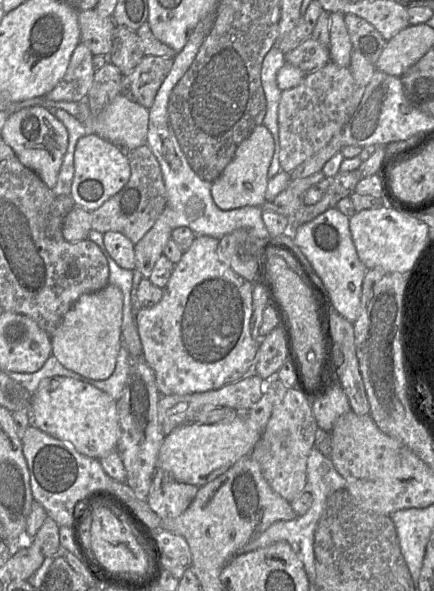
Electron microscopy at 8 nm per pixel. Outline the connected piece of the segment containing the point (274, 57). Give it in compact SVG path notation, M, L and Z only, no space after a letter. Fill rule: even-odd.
M274 45L264 57L261 68L261 84L267 103L265 127L270 131L274 139L274 153L267 173L268 179L273 178L281 171L278 107L282 91L277 85L277 74L285 63L285 55Z

